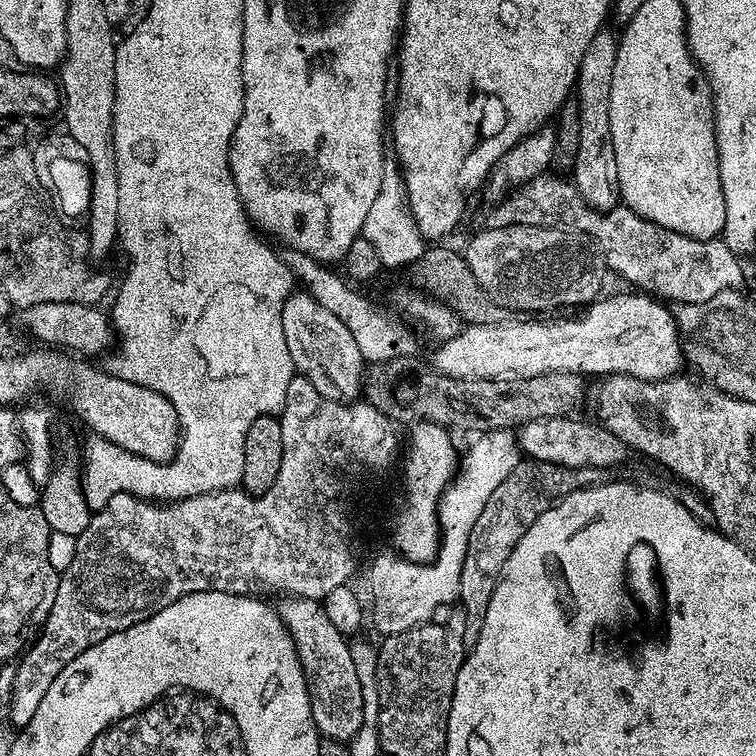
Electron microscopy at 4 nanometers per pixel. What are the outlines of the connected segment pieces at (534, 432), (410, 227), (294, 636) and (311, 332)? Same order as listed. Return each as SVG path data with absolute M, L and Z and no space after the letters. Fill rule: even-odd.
M555 416L521 425L516 434L519 451L529 459L564 465L567 468L617 469L615 467L625 460L627 454L630 454L628 445L598 422L576 419Z
M385 159L382 183L378 188L378 195L370 206L363 223L361 237L371 242L383 264L389 266L408 266L420 260L426 250L426 241L420 232L420 227L412 216L408 205L408 195L405 190L404 178L400 173L395 159Z
M285 595L281 604L278 604L278 611L288 636L294 642L296 653L300 659L300 665L304 671L304 677L308 683L308 693L312 703L312 713L314 714L314 726L317 732L325 740L339 740L347 742L358 734L358 726L362 726L362 714L364 713L364 703L362 702L362 682L358 682L358 669L354 666L354 654L349 637L330 622L327 607L319 600L302 598L301 596Z
M303 290L293 291L282 306L282 334L286 334L286 350L290 350L293 369L305 376L318 394L345 402L355 401L361 395L366 375L362 350L358 350L350 330L326 306Z

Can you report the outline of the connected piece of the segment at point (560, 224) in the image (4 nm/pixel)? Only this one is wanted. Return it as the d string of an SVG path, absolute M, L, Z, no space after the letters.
M545 174L543 176L536 176L530 182L519 185L515 190L509 191L506 198L501 204L496 204L488 212L488 217L482 222L484 228L501 228L502 226L510 226L511 224L521 224L522 226L542 226L544 228L561 228L567 232L581 232L582 235L588 236L595 242L596 247L600 249L600 255L603 256L605 265L609 269L612 268L624 280L629 280L629 285L635 286L641 293L647 294L653 298L659 298L661 301L669 302L673 300L674 303L680 304L679 306L695 306L701 301L710 299L712 296L717 296L719 292L725 290L736 290L741 287L740 283L744 280L744 268L740 265L741 257L737 253L730 250L730 246L724 243L723 239L717 238L715 240L699 240L698 238L690 238L686 234L678 234L674 230L666 230L662 226L658 226L654 222L644 220L634 210L623 206L612 208L608 212L597 212L582 198L582 194L578 194L575 183L571 179L563 180L560 176L552 176L553 174Z

